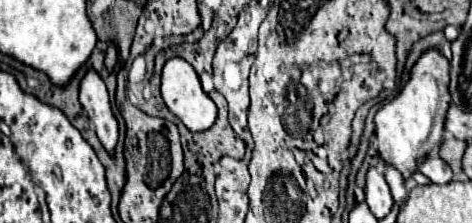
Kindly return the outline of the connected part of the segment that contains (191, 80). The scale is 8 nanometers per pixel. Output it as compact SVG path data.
M172 57L164 63L162 67L162 99L166 103L166 107L190 129L190 131L206 131L208 127L212 127L212 123L216 121L216 105L214 101L202 91L200 79L194 71L194 67L190 63L186 63L180 57Z

